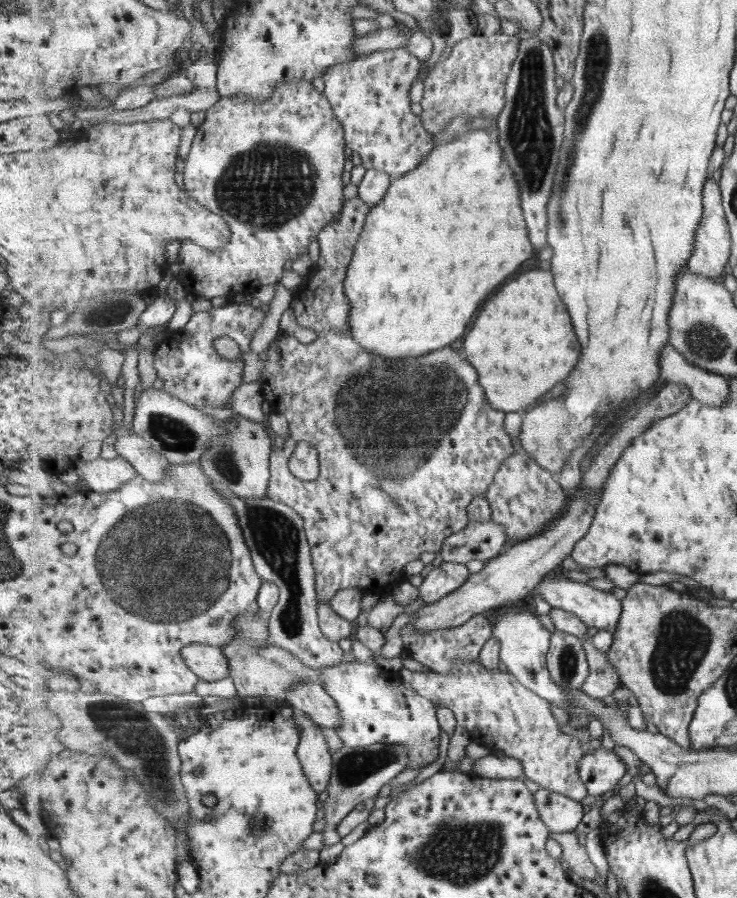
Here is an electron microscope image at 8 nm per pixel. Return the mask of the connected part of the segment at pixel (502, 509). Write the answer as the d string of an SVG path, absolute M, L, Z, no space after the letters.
M524 449L513 453L505 461L486 496L492 508L492 520L504 526L507 536L517 541L540 534L552 520L564 513L569 501L555 474L543 468Z

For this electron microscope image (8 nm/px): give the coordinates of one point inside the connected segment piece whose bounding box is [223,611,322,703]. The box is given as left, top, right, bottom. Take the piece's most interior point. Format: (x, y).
(259, 670)

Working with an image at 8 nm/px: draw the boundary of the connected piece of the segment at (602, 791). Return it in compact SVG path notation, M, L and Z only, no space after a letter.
M600 748L594 753L585 755L580 762L580 778L588 787L590 795L607 796L613 793L613 788L625 776L625 762L612 749Z

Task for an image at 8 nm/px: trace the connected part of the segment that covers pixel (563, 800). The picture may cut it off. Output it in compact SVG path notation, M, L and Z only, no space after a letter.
M540 787L535 792L541 818L551 832L575 832L585 816L585 808L578 800Z

